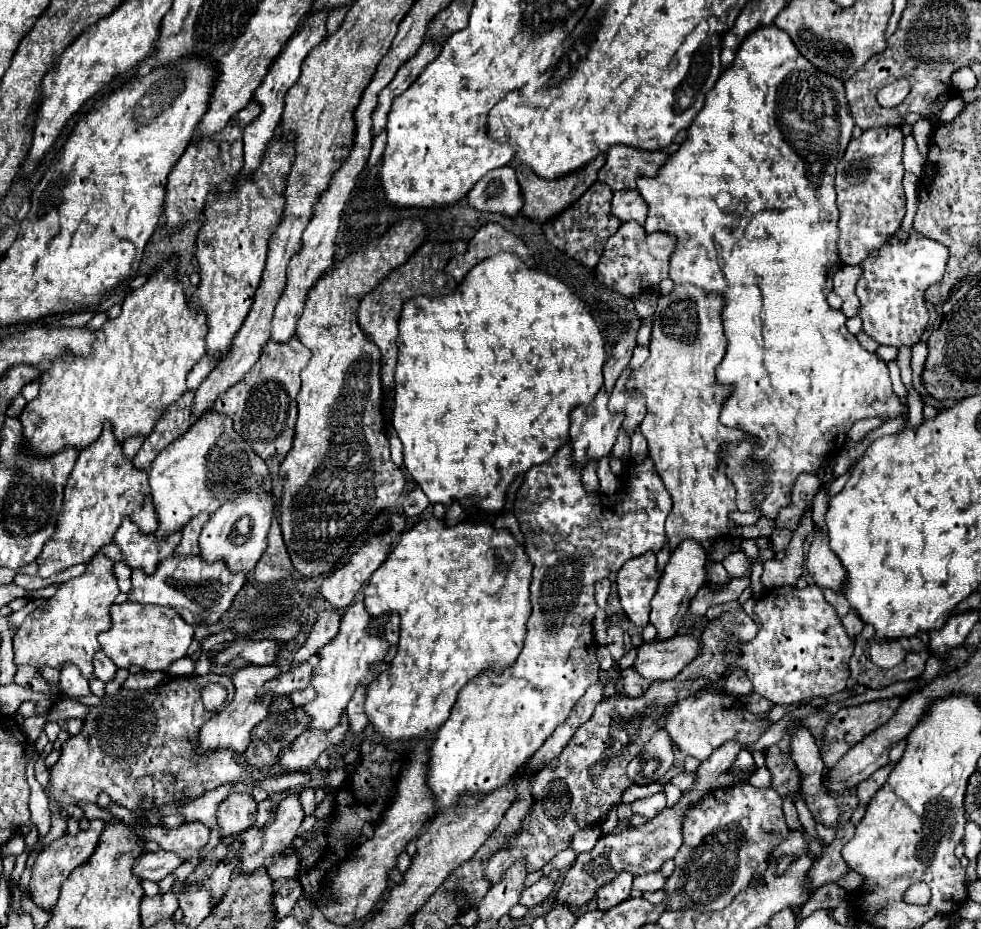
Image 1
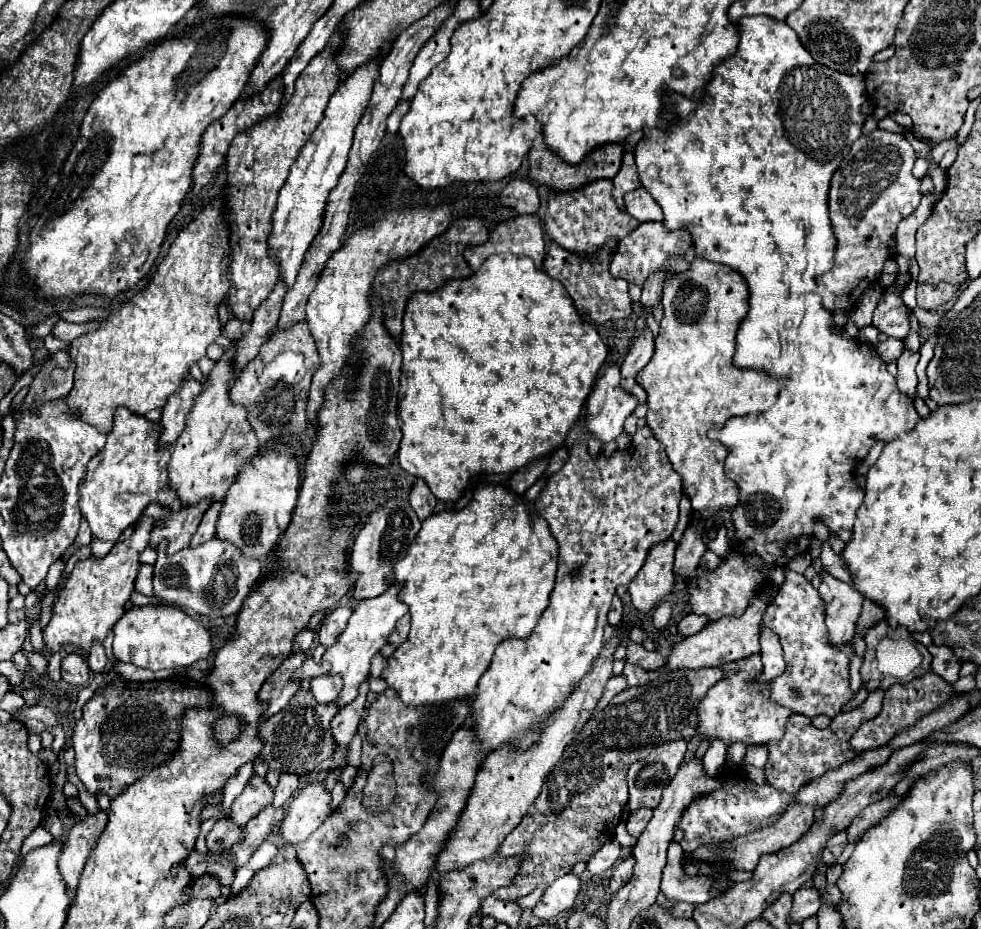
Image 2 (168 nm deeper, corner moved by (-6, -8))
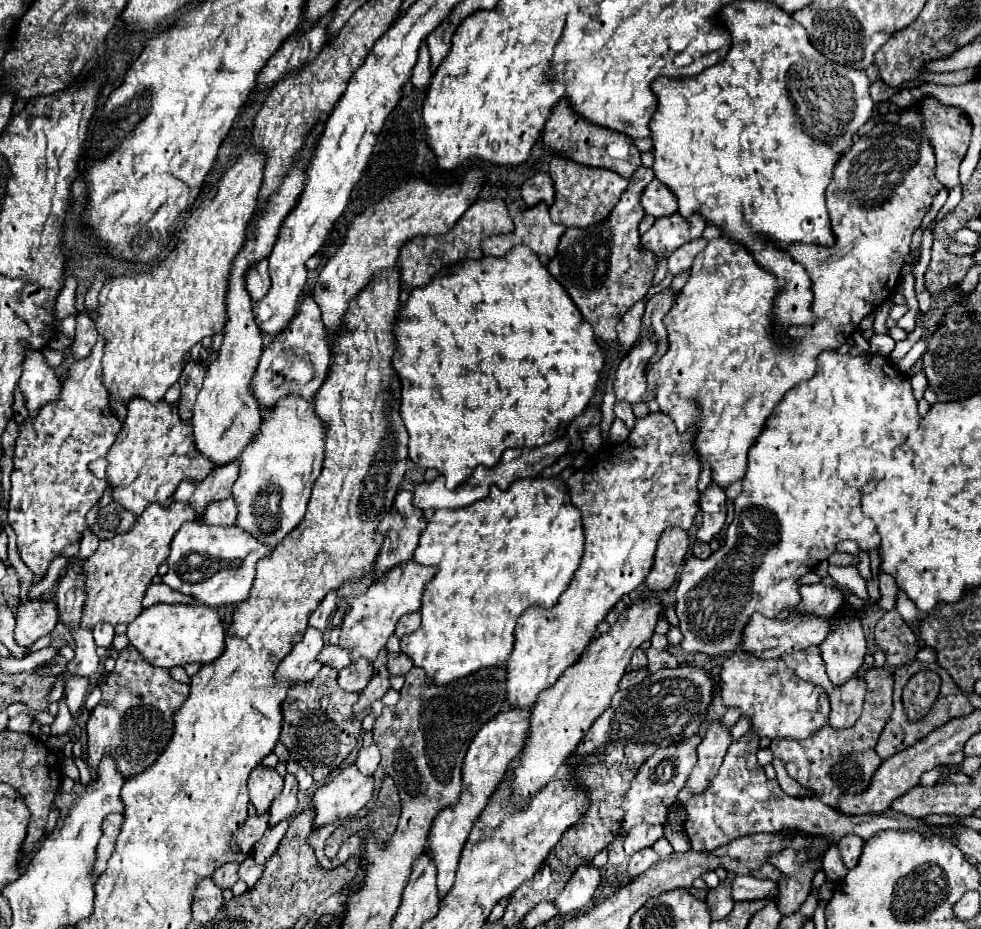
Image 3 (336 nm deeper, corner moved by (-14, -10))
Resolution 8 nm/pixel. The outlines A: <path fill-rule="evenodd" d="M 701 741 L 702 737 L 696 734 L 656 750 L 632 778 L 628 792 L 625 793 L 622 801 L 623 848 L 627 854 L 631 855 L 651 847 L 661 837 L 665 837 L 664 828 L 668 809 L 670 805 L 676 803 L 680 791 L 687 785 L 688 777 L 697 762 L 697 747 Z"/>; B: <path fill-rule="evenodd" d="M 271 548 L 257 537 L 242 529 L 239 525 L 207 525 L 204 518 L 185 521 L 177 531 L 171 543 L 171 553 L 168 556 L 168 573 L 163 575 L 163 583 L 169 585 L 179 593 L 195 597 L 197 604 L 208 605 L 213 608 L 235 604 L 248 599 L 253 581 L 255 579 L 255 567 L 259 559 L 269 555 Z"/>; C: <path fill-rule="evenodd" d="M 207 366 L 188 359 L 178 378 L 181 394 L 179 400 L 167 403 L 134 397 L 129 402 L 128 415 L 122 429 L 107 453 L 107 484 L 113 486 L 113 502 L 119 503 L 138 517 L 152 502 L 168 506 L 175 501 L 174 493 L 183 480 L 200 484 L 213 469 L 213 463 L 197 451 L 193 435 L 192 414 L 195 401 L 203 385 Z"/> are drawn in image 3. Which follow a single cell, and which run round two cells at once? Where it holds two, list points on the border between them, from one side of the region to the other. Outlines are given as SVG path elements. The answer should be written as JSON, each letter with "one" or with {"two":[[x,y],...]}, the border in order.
{"A":{"two":[[665,824],[645,823],[642,821],[634,824],[624,832]]},"B":"one","C":{"two":[[179,400],[179,415],[184,420],[190,420]]}}

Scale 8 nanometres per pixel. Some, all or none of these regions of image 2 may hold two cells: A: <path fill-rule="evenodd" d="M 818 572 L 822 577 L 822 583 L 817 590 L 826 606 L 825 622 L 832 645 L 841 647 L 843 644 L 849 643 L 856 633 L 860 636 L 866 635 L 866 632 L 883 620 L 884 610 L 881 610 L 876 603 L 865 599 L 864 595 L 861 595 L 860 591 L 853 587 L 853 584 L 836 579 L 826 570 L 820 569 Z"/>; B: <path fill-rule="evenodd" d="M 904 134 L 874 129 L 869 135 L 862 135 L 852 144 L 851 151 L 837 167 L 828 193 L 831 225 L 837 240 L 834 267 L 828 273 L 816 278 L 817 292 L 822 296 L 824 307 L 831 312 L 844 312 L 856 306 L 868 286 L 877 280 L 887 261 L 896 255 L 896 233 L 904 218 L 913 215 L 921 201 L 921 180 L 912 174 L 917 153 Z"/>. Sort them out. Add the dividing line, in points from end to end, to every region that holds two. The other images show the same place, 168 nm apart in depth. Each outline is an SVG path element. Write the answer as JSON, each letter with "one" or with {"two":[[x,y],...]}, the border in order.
{"A":{"two":[[864,597],[860,614],[854,627],[857,632]]},"B":"one"}

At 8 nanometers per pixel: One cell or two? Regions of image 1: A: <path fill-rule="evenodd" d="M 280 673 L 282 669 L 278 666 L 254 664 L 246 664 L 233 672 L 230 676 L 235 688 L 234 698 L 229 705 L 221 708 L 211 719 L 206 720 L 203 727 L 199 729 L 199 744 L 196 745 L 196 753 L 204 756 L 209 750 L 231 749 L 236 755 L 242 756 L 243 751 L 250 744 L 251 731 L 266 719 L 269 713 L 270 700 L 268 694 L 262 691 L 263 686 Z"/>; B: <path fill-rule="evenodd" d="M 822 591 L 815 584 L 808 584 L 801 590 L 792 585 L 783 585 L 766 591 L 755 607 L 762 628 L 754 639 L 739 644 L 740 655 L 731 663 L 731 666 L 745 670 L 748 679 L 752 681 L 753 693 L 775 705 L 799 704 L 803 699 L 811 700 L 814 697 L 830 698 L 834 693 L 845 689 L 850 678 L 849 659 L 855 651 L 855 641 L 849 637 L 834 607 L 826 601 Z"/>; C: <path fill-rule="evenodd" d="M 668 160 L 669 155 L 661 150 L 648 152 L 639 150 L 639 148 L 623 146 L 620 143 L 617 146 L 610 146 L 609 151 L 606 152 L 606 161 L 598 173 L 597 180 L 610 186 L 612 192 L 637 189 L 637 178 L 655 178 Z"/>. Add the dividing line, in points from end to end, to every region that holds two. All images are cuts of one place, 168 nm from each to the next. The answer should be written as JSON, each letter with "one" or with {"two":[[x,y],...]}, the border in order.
{"A":"one","B":"one","C":"one"}

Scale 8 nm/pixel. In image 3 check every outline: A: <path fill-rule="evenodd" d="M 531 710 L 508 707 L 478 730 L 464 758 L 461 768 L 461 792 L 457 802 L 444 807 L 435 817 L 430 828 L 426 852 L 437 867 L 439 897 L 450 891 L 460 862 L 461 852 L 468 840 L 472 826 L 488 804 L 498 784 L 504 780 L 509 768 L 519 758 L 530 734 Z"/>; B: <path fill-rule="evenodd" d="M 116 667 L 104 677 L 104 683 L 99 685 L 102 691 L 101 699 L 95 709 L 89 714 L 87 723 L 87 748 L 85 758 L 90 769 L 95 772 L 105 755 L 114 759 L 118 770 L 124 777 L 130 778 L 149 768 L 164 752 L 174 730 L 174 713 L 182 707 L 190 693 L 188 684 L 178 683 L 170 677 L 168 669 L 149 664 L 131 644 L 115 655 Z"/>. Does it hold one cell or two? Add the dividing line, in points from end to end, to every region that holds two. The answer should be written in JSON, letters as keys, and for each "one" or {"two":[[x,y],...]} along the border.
{"A":"one","B":"one"}

